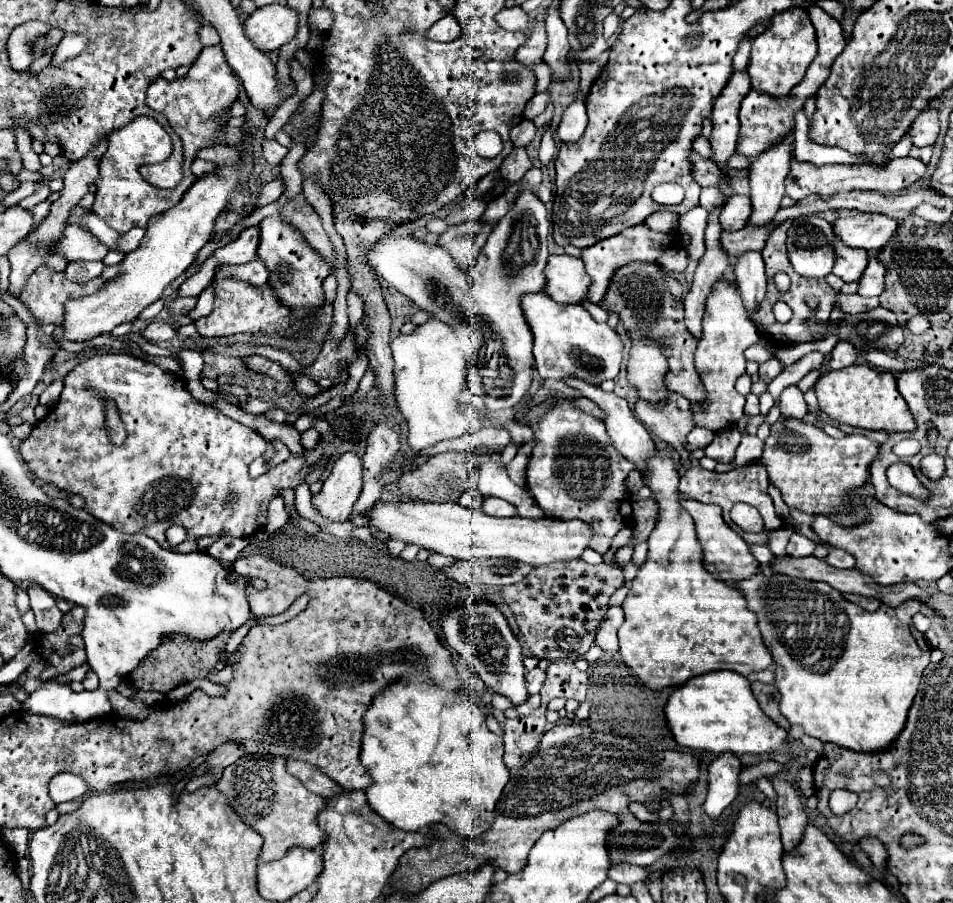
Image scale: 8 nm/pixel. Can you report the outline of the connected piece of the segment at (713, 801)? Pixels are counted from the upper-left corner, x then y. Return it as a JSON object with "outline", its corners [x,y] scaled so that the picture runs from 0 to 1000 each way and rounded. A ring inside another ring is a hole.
{"outline":[[[766,832],[753,836],[743,847],[743,880],[739,887],[739,898],[745,905],[753,905],[770,887],[774,878],[776,849],[776,841]]]}

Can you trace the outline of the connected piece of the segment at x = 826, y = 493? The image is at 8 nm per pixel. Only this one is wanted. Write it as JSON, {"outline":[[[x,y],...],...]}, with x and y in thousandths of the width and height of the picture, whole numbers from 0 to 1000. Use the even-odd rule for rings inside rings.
{"outline":[[[823,462],[821,466],[808,471],[808,482],[802,488],[797,513],[802,513],[808,535],[821,546],[821,553],[829,564],[871,570],[886,564],[886,548],[890,542],[907,537],[911,517],[919,502],[921,491],[909,486],[907,482],[875,486],[854,471],[833,462]]]}

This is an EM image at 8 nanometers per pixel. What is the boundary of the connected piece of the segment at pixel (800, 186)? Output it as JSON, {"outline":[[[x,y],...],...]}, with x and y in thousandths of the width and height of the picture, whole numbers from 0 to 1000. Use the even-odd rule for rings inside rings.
{"outline":[[[831,174],[829,178],[829,192],[825,196],[825,216],[833,223],[839,223],[850,216],[871,218],[886,212],[921,212],[921,214],[946,214],[951,207],[955,207],[959,200],[967,198],[974,183],[967,181],[967,176],[959,174],[944,174],[936,176],[928,183],[854,183],[854,181],[839,181]]]}

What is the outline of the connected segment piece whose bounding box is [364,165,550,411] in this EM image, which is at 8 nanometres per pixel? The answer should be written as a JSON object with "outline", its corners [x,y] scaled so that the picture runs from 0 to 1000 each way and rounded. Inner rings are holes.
{"outline":[[[558,183],[550,196],[544,200],[546,207],[550,207],[535,234],[520,247],[520,251],[516,254],[510,271],[506,274],[499,291],[495,293],[495,300],[485,300],[483,293],[474,287],[474,282],[464,276],[462,271],[449,271],[445,267],[439,267],[434,262],[422,262],[416,258],[405,260],[403,265],[397,265],[388,276],[382,278],[384,282],[384,291],[388,293],[388,298],[401,307],[409,318],[413,318],[416,322],[420,322],[424,329],[428,329],[432,336],[437,336],[443,344],[447,344],[447,336],[449,336],[449,344],[451,349],[468,355],[472,362],[489,362],[493,367],[497,367],[502,373],[506,373],[504,367],[518,367],[523,371],[523,375],[529,382],[529,395],[533,402],[533,413],[535,415],[520,415],[527,417],[527,422],[497,422],[497,435],[504,437],[510,446],[512,453],[523,455],[523,453],[533,453],[546,446],[546,442],[552,437],[556,422],[558,422],[558,369],[554,369],[554,358],[550,355],[550,349],[546,347],[546,324],[562,324],[571,320],[571,289],[575,287],[575,262],[577,262],[577,245],[575,245],[575,236],[571,225],[558,214],[558,207],[569,203],[569,187]]]}

